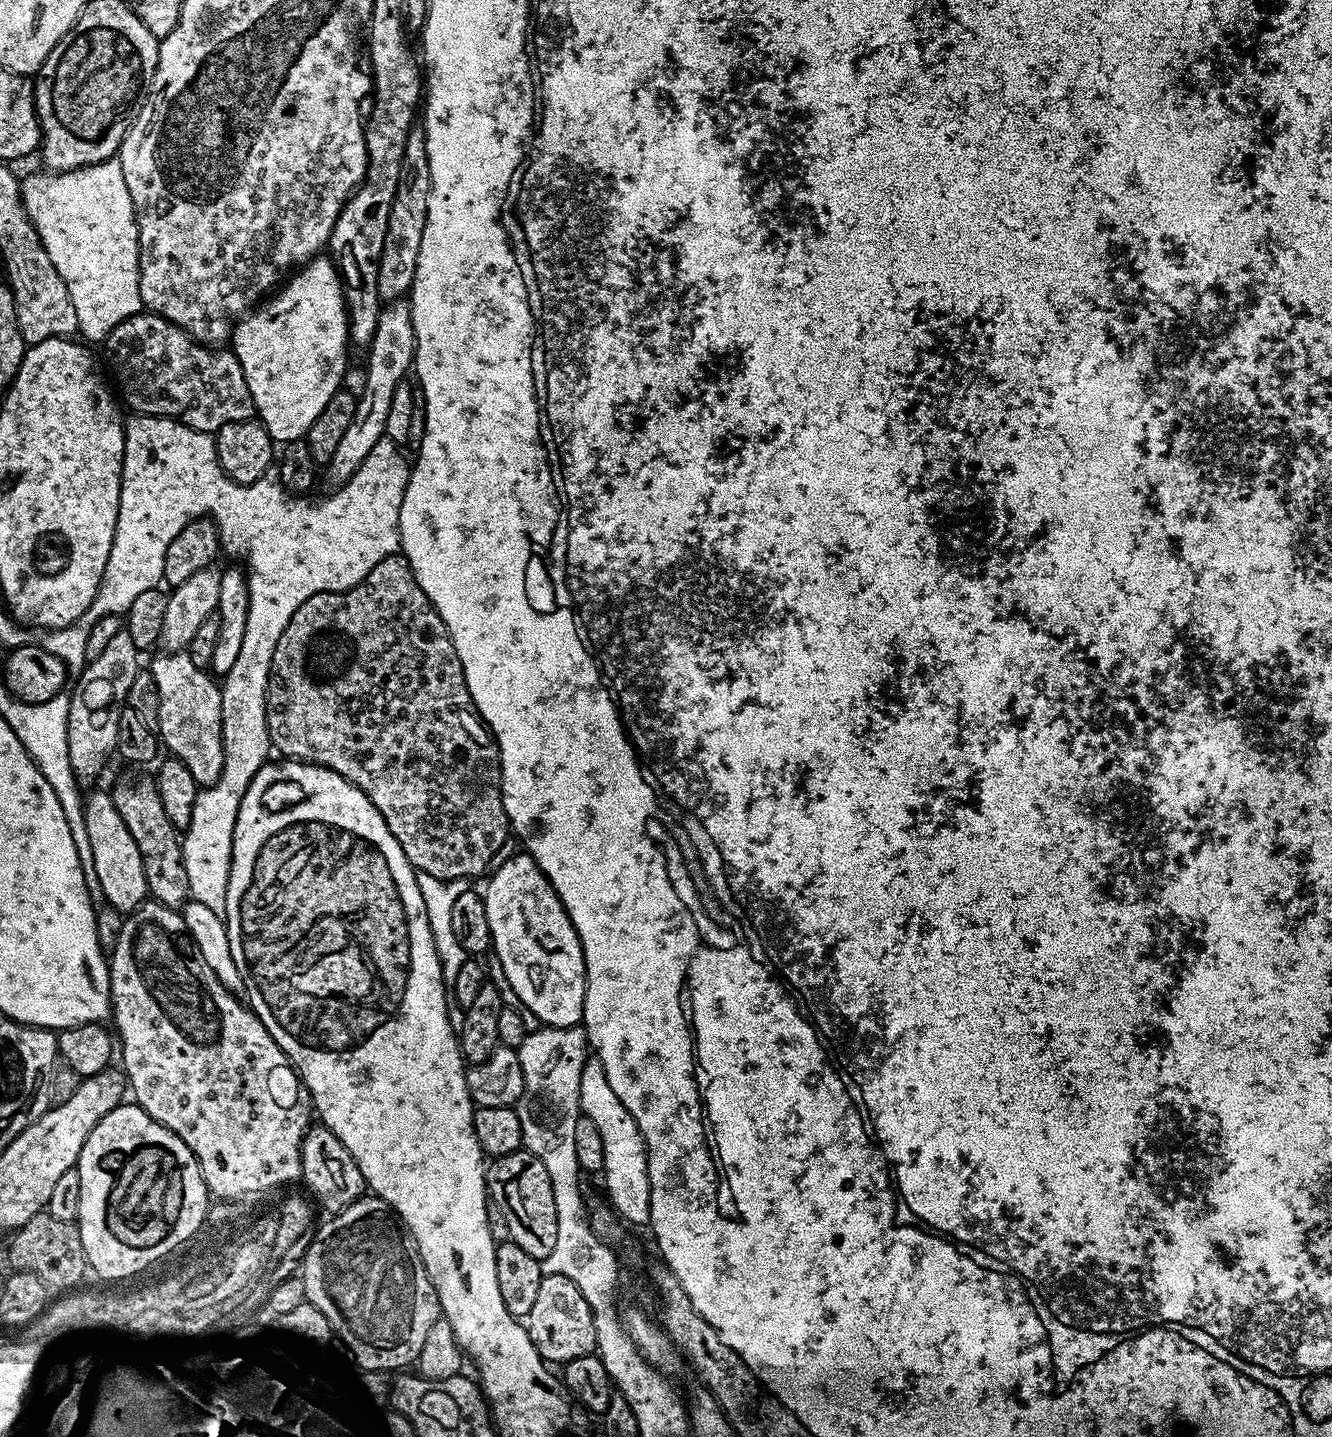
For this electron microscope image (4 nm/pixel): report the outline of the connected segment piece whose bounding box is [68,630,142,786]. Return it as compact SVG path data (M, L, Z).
M121 630L106 645L106 650L98 658L89 660L84 671L75 677L68 696L68 745L70 746L70 766L81 786L92 786L104 772L108 755L116 752L118 722L120 713L126 707L130 685L141 672L141 653L134 646L127 630Z

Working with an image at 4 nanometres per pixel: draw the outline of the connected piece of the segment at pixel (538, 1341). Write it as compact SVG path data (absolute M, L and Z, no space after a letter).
M562 1274L544 1275L542 1286L538 1286L538 1294L534 1298L534 1307L526 1318L526 1327L530 1334L530 1342L534 1342L538 1354L549 1365L563 1366L574 1358L595 1353L594 1314L586 1298L582 1298L582 1290L578 1290L575 1282Z

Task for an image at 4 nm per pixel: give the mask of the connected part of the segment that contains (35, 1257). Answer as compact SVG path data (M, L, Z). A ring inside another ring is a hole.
M45 1210L34 1215L22 1227L15 1229L11 1236L13 1238L9 1239L8 1248L12 1269L31 1270L51 1289L73 1289L79 1285L77 1283L88 1272L80 1228L75 1221L59 1221Z

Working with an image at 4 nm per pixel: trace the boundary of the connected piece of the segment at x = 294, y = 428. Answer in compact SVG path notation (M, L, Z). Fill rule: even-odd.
M321 254L309 260L291 279L275 293L276 300L269 299L259 310L245 315L233 327L230 337L231 351L235 352L246 374L246 386L250 386L250 394L254 398L256 416L272 433L273 441L276 442L303 440L307 437L314 418L322 414L326 402L330 402L330 398L341 387L340 379L344 376L350 349L344 286L331 259Z

